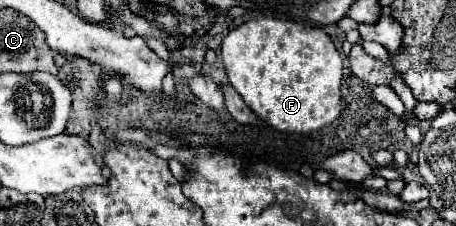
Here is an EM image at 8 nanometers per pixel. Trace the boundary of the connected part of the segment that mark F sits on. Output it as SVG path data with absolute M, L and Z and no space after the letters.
M257 17L231 29L221 43L221 57L233 89L261 121L283 133L311 133L333 123L341 113L341 55L321 27L307 23Z

